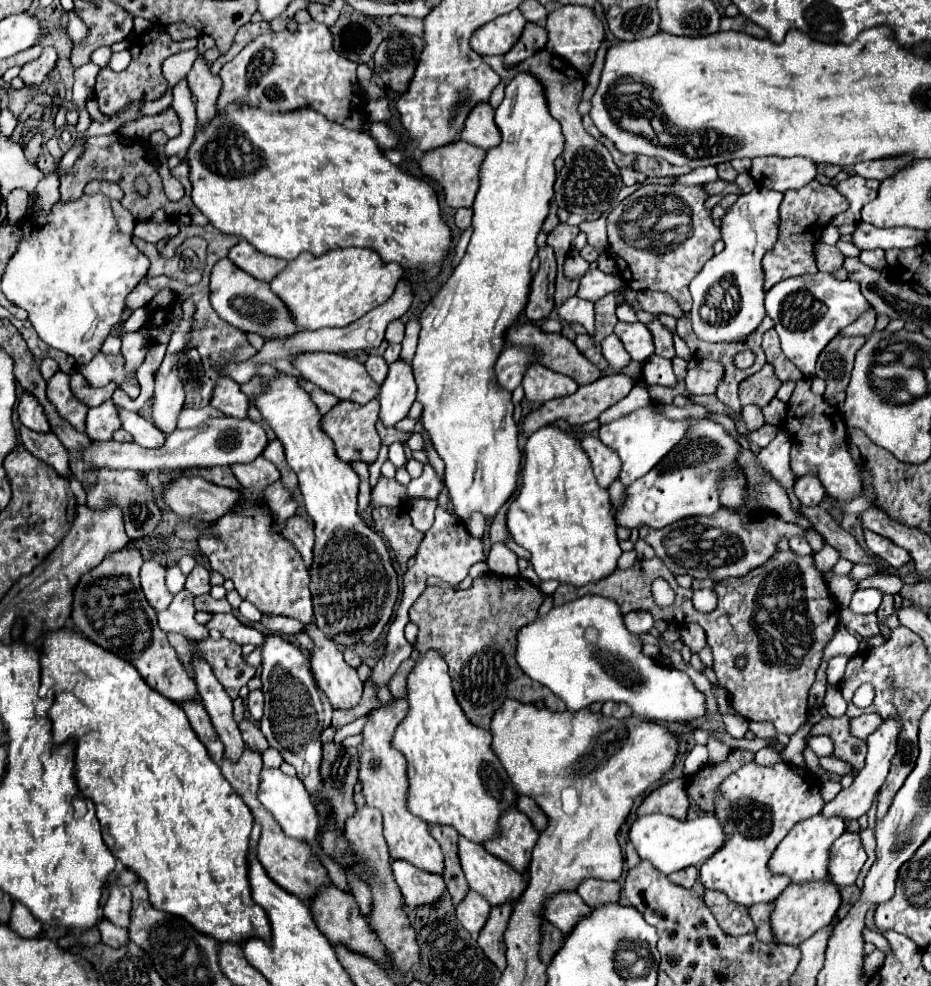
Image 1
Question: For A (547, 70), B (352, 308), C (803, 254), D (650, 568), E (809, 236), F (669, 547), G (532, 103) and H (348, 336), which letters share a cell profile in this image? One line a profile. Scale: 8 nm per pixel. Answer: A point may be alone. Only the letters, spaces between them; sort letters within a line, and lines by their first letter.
A
B
C E
D
F
G
H

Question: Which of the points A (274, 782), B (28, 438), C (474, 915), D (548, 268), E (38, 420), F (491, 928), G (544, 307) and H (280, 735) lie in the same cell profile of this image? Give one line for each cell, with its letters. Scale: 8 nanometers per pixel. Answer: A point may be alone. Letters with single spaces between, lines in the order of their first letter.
A
B
C
D G
E
F
H

